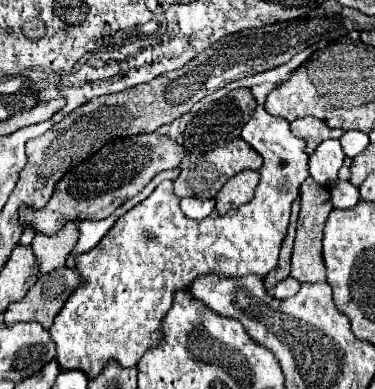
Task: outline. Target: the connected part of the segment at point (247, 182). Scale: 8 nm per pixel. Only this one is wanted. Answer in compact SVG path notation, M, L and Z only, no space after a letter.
M242 170L234 178L230 178L214 198L218 214L226 214L228 210L246 204L254 196L254 188L258 180L260 174L256 170Z

